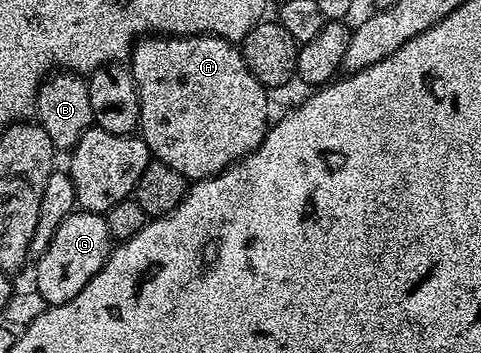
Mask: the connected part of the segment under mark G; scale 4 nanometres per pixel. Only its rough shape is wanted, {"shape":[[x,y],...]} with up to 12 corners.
{"shape":[[74,210],[36,260],[46,305],[63,305],[103,269],[104,214]]}

